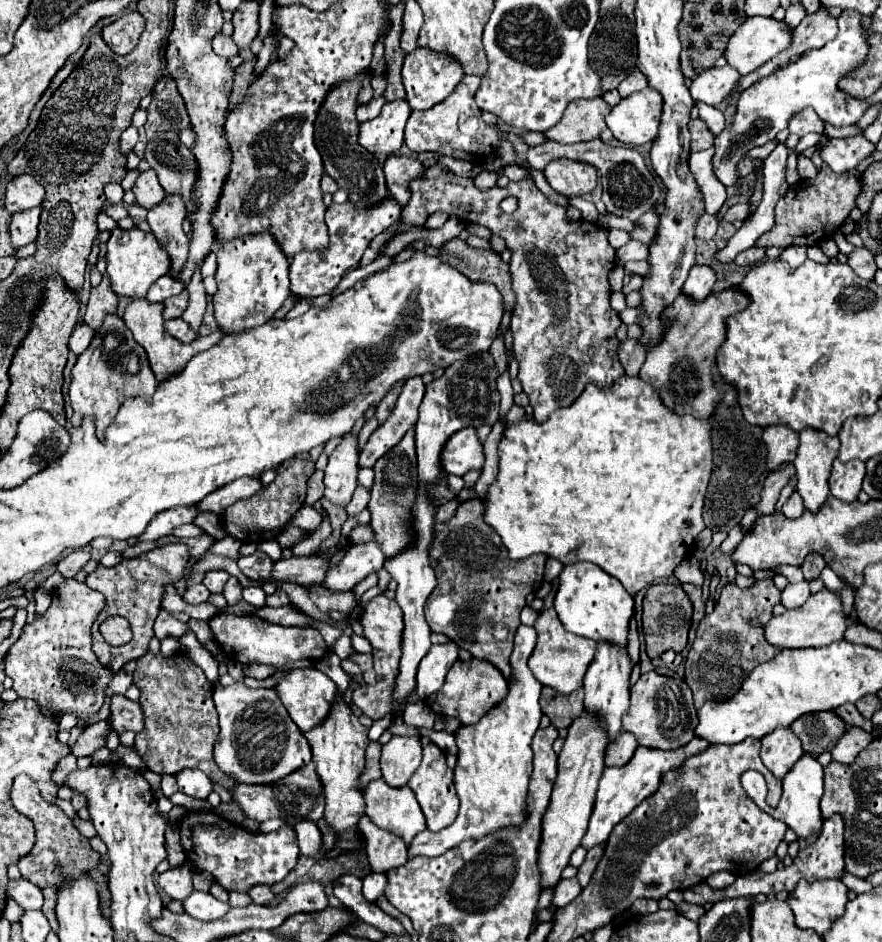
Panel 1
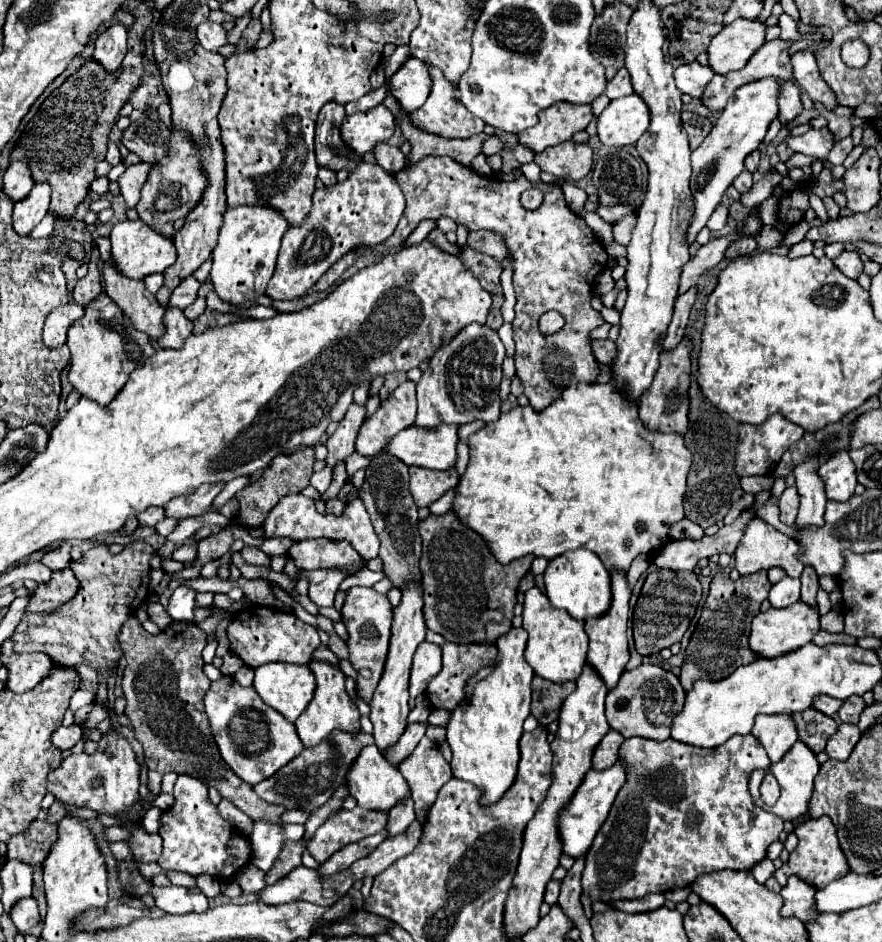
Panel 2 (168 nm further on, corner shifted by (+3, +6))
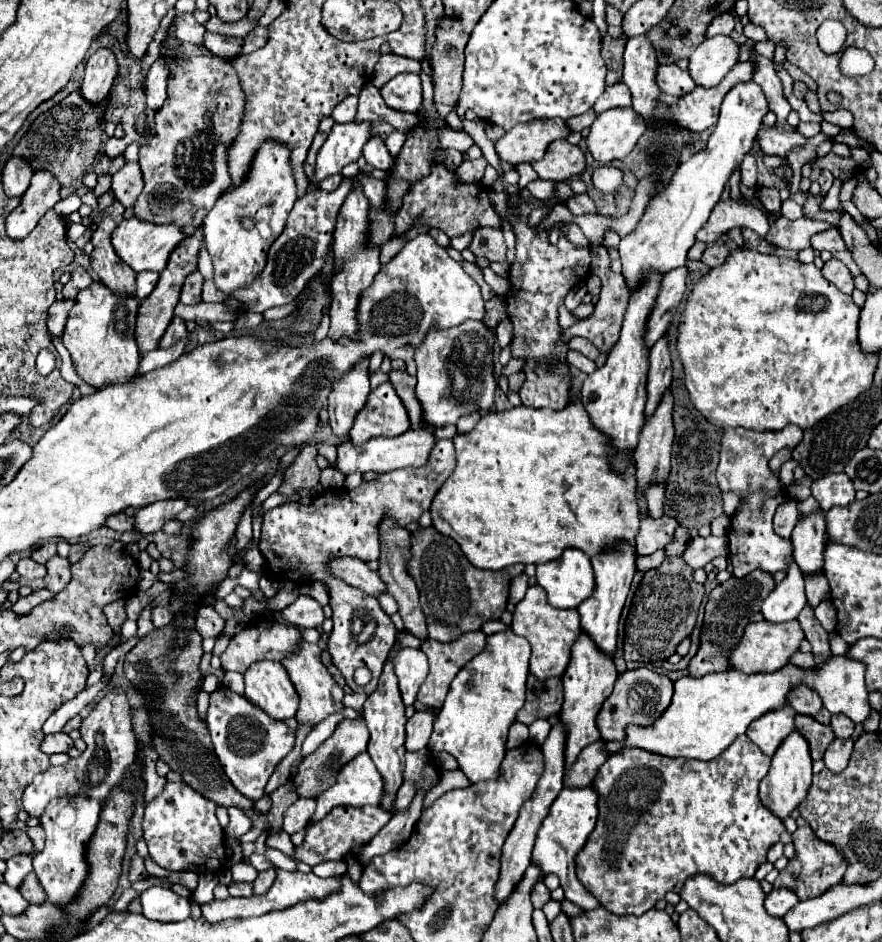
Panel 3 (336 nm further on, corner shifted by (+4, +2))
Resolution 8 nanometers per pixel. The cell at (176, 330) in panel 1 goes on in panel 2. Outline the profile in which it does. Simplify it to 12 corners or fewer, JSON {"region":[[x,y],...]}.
{"region":[[167,308],[159,348],[181,348],[193,330],[183,310]]}

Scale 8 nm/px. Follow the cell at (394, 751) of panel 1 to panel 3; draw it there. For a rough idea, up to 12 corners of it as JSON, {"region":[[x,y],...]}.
{"region":[[418,710],[406,724],[406,750],[428,746],[434,712]]}

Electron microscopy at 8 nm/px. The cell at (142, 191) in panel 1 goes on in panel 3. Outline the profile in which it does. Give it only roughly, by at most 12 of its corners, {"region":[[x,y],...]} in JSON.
{"region":[[128,162],[112,176],[114,196],[132,208],[144,182],[138,164]]}

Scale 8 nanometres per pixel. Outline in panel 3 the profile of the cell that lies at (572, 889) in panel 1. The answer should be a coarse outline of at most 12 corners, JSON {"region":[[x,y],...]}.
{"region":[[542,882],[532,892],[532,904],[544,908],[550,902],[550,890]]}

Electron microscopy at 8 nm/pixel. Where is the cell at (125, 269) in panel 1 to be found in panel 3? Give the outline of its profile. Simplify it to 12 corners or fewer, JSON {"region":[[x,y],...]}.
{"region":[[122,220],[116,254],[134,270],[162,272],[184,238],[174,224]]}

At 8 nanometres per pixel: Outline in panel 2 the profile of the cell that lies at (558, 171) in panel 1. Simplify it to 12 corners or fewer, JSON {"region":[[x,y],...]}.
{"region":[[567,140],[537,154],[543,172],[565,182],[589,174],[593,150]]}

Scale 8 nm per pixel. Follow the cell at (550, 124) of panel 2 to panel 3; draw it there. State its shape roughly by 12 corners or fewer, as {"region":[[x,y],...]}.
{"region":[[562,118],[518,124],[496,142],[502,160],[542,160],[550,142],[568,138]]}

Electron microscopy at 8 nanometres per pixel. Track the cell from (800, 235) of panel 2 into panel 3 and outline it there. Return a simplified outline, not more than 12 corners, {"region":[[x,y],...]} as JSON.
{"region":[[726,244],[708,246],[700,258],[710,268],[722,266],[730,248]]}

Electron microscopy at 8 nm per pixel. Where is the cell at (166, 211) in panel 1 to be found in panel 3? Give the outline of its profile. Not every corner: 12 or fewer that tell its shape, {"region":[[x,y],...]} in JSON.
{"region":[[208,56],[172,68],[140,146],[136,218],[202,224],[230,186],[244,96]]}

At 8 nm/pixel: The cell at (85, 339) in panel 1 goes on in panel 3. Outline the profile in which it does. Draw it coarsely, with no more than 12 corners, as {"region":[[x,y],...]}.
{"region":[[62,298],[48,308],[48,336],[60,338],[76,304]]}

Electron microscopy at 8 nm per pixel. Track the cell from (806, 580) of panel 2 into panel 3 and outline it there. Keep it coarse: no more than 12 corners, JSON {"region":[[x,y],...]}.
{"region":[[810,604],[802,608],[798,622],[820,666],[830,658],[828,634],[816,620]]}

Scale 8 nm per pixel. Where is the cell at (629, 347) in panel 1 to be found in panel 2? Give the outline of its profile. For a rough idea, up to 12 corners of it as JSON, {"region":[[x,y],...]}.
{"region":[[593,340],[591,350],[599,364],[609,364],[617,348],[611,340]]}

